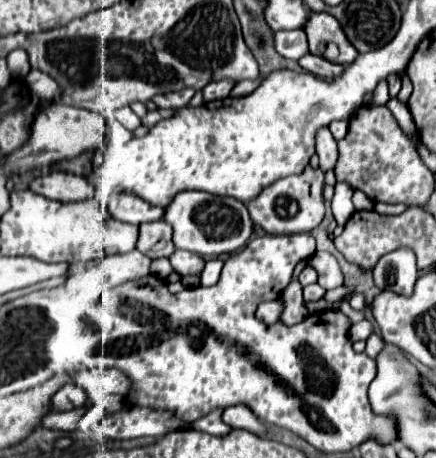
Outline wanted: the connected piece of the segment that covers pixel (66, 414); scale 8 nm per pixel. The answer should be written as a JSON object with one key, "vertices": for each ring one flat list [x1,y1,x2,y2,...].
{"vertices":[[72,409,72,411,62,411,62,413,48,413,42,419,42,427,48,429,58,429,58,431,74,431,78,427,80,417,84,415,84,409]]}

